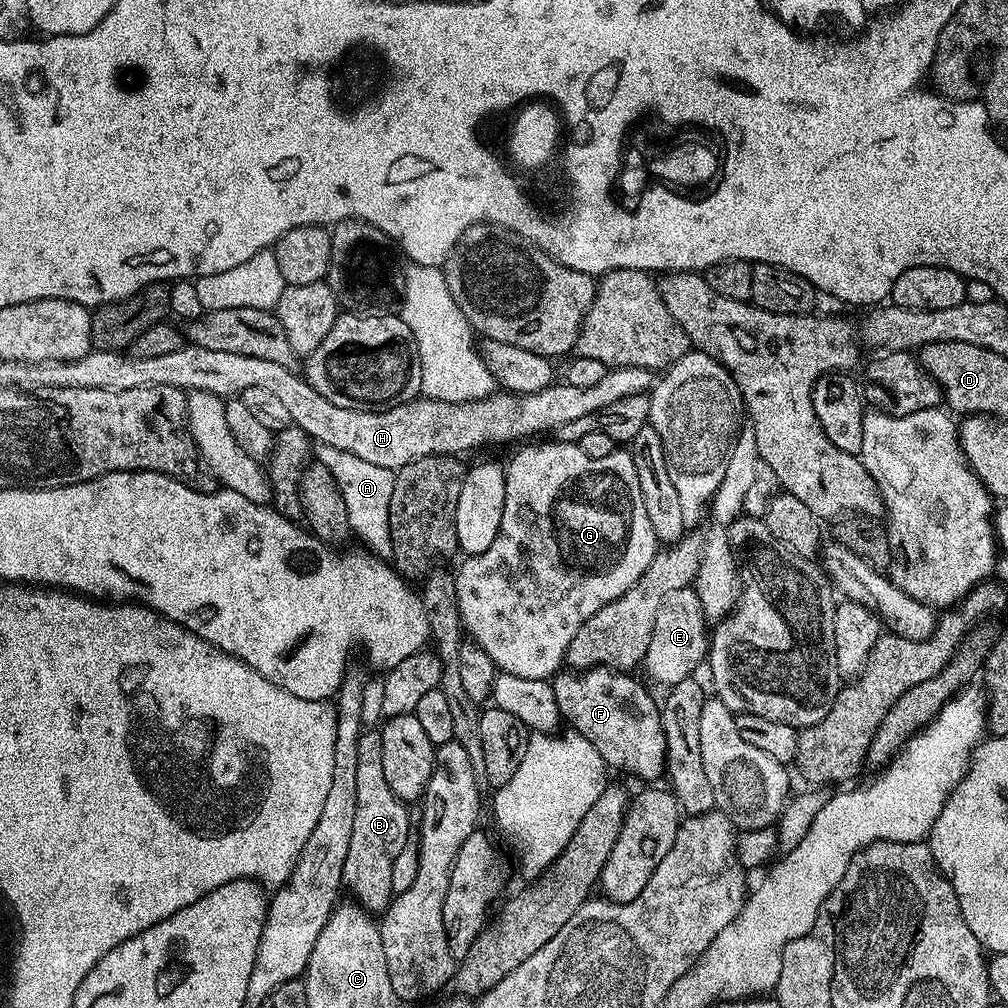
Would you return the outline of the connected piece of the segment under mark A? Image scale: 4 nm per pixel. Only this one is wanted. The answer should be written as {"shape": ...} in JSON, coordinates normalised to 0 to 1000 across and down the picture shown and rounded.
{"shape":[[[322,440],[313,443],[312,452],[314,459],[323,462],[339,487],[343,499],[345,523],[351,532],[355,532],[371,552],[385,556],[390,553],[390,540],[386,522],[387,494],[391,486],[392,467],[387,464],[374,462],[354,454],[341,446],[331,446]]]}

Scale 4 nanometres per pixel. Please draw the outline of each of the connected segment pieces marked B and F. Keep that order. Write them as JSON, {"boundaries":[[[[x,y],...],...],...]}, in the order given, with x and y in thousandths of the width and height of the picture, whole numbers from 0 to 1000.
{"boundaries":[[[[358,725],[355,732],[355,796],[351,804],[351,823],[347,823],[347,843],[343,843],[340,880],[349,884],[348,892],[366,907],[380,906],[389,895],[391,855],[407,836],[405,802],[383,776],[379,764],[379,728]]],[[[606,663],[557,665],[546,678],[550,696],[554,696],[556,713],[566,725],[572,726],[593,748],[604,763],[624,766],[639,776],[651,776],[660,769],[661,728],[657,724],[655,702],[647,690],[629,675],[628,670]]]]}

